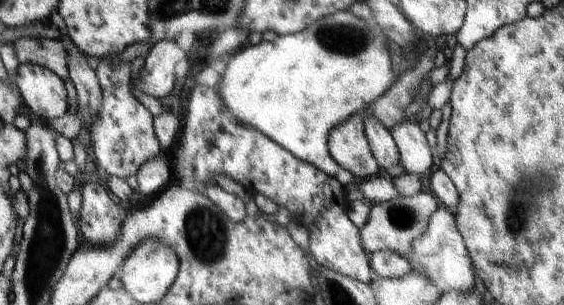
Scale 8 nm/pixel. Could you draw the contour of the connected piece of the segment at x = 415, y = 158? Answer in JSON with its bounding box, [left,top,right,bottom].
[391,121,436,174]

